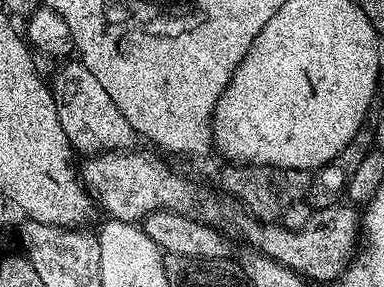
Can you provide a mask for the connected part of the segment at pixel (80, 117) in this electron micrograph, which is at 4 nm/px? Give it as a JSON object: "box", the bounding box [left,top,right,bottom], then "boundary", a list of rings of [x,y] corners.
{"box":[50,62,136,154],"boundary":[[[81,62],[67,64],[50,81],[51,93],[55,96],[57,118],[61,118],[61,130],[69,138],[72,149],[79,154],[98,154],[127,150],[136,143],[133,126],[129,126],[125,114],[117,110],[117,102],[105,94],[105,86],[93,78],[93,74]]]}

